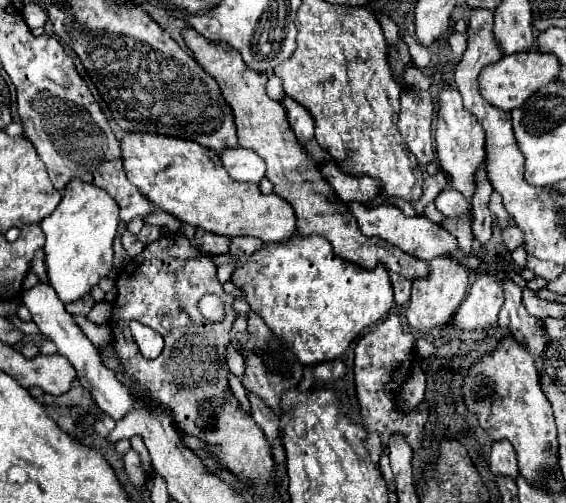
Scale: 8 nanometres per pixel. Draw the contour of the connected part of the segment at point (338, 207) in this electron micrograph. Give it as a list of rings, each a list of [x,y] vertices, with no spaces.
[[[185,30],[183,38],[185,38],[187,46],[193,50],[195,60],[203,66],[203,70],[217,80],[225,102],[231,106],[233,116],[235,116],[239,144],[255,150],[265,160],[267,178],[273,182],[275,192],[293,206],[293,210],[297,214],[297,234],[299,236],[319,234],[319,236],[327,238],[333,246],[333,252],[339,258],[353,262],[365,270],[375,270],[379,264],[383,264],[389,272],[405,276],[411,282],[417,278],[427,278],[427,274],[429,274],[427,262],[413,258],[411,254],[405,254],[401,248],[395,248],[393,244],[389,244],[381,238],[363,236],[361,230],[357,228],[355,216],[345,208],[345,204],[343,202],[337,204],[337,200],[331,198],[331,196],[335,196],[333,188],[329,188],[329,184],[325,184],[323,176],[315,168],[315,162],[309,158],[309,154],[305,154],[303,146],[299,144],[297,136],[293,134],[283,104],[279,104],[267,96],[267,92],[265,92],[267,76],[265,74],[247,68],[243,58],[237,52],[233,52],[233,48],[229,50],[221,44],[213,44],[193,30]]]

